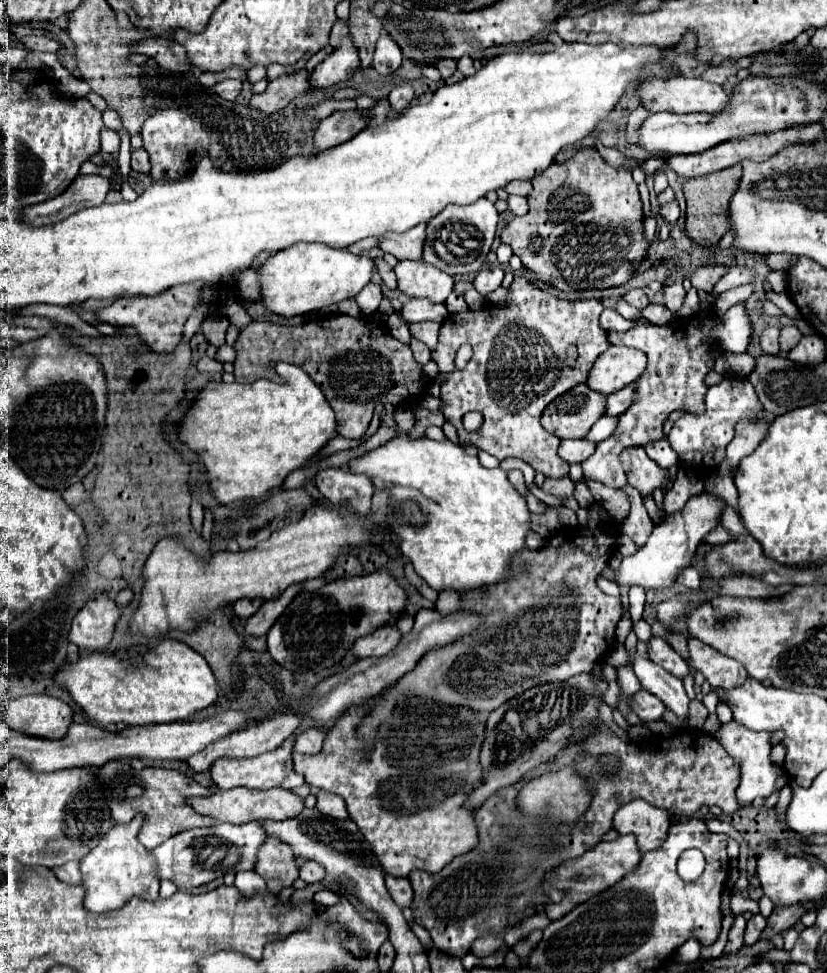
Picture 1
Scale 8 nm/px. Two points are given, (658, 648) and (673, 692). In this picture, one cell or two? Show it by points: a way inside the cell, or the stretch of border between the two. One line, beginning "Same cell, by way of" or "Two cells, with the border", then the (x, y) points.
Two cells, with the border (648, 657), (653, 663), (660, 665), (665, 671), (671, 673), (671, 675), (678, 677), (680, 680), (683, 680)

